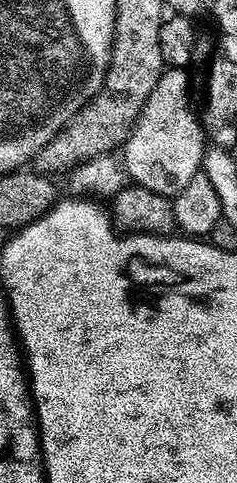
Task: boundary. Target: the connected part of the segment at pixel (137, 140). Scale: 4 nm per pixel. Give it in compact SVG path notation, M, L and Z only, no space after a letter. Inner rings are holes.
M172 66L167 70L169 72L161 74L160 81L151 85L156 96L150 96L152 100L145 98L144 103L148 108L141 106L140 113L144 120L139 117L135 119L140 128L131 125L136 136L130 136L132 140L124 137L122 141L128 148L128 161L122 167L124 172L132 168L126 176L133 185L149 188L159 196L172 198L183 190L190 178L201 171L206 137L197 109L188 105L188 76L184 73L187 71L180 66ZM136 160L140 160L140 164L136 164Z

